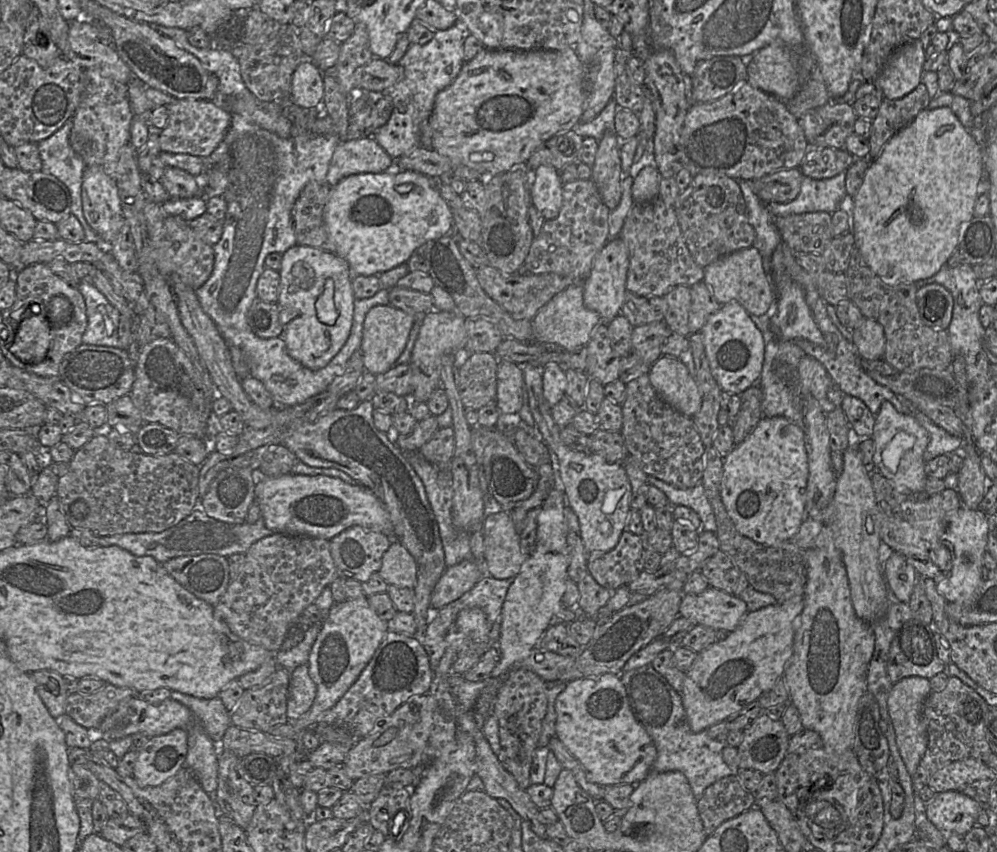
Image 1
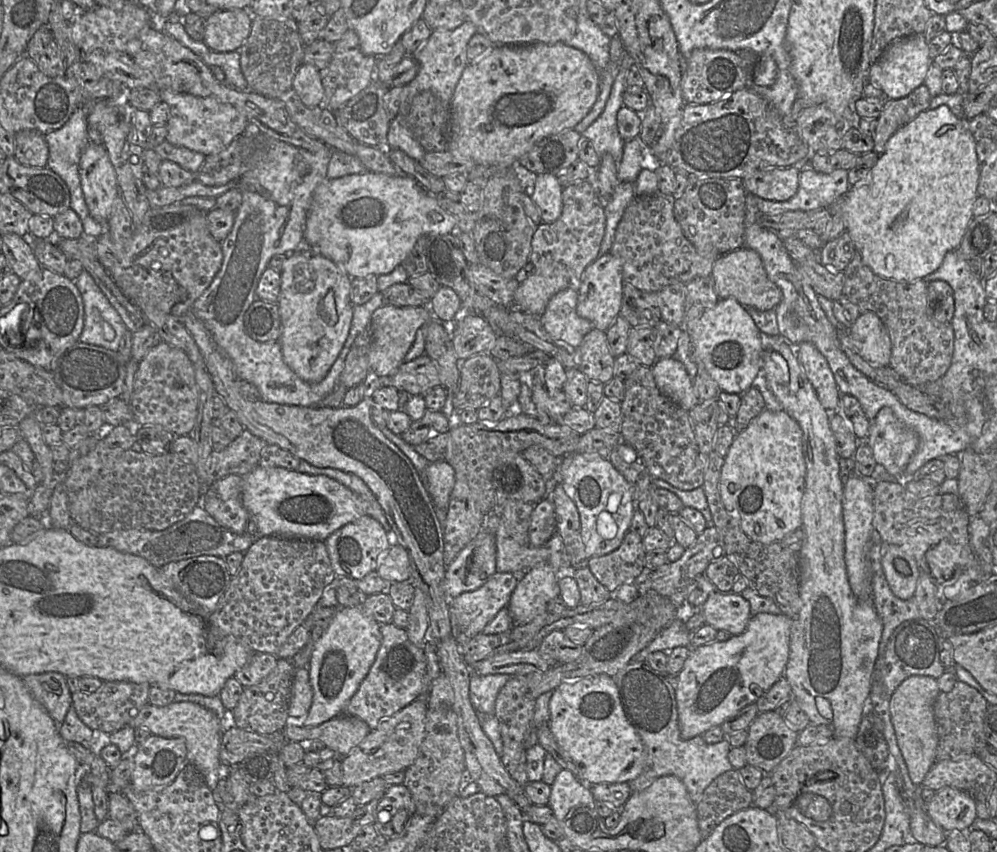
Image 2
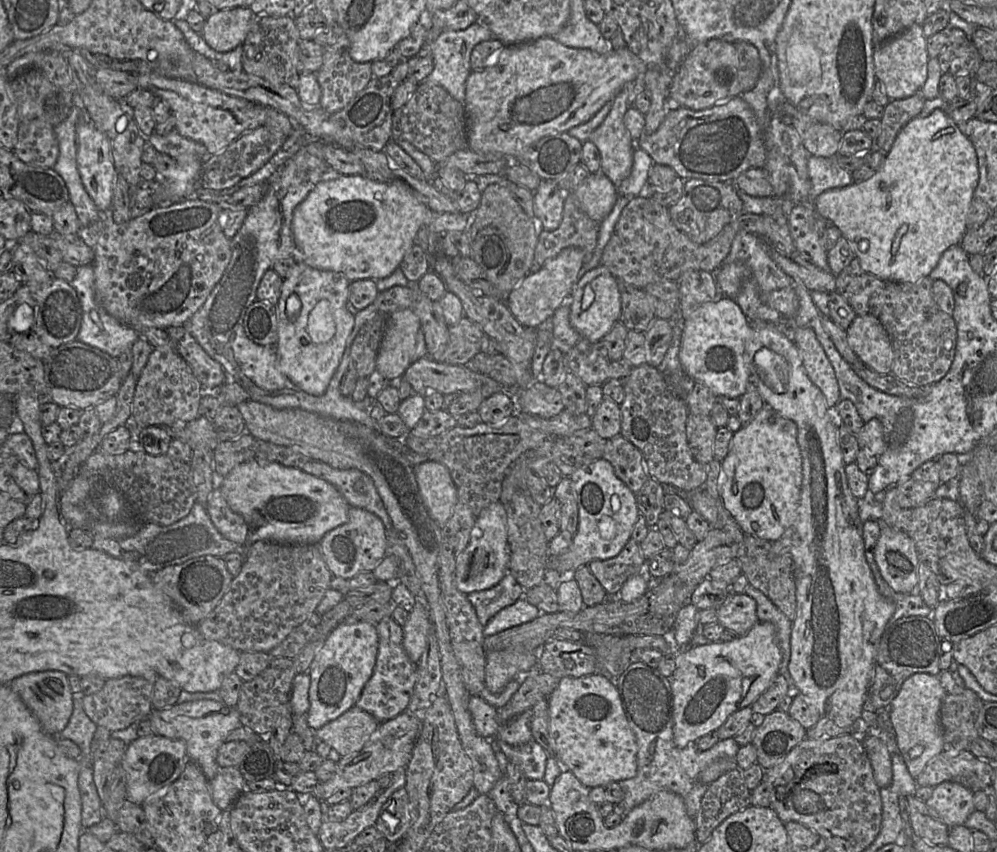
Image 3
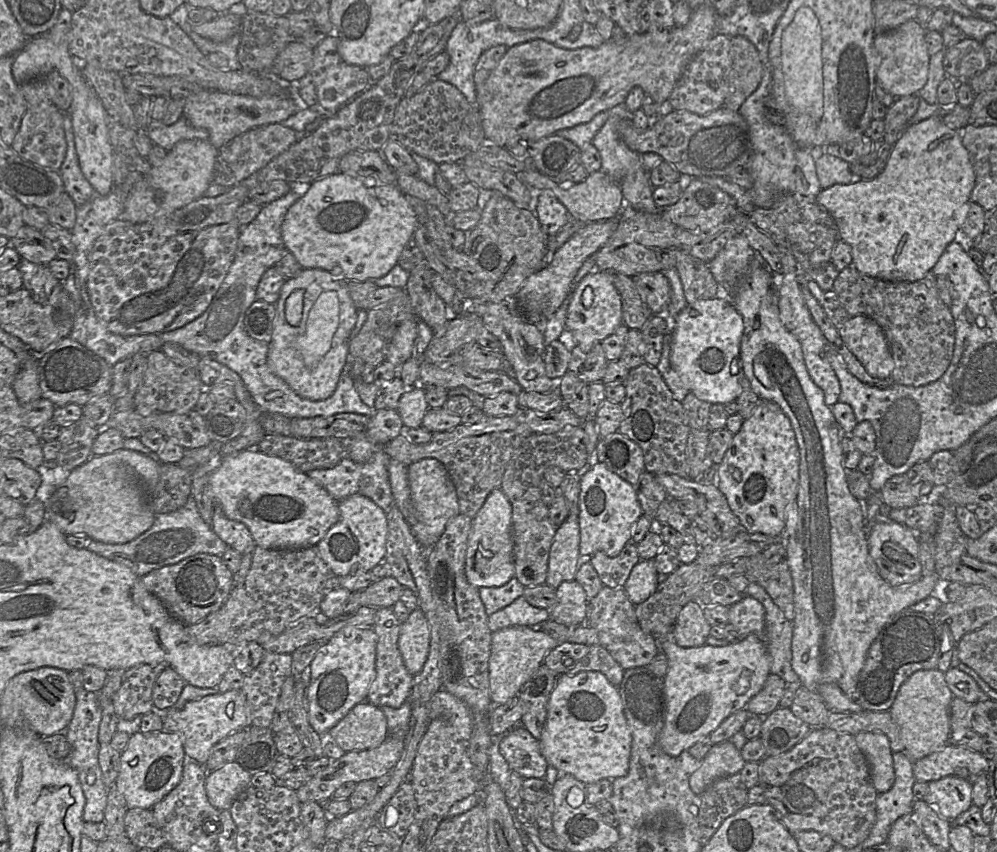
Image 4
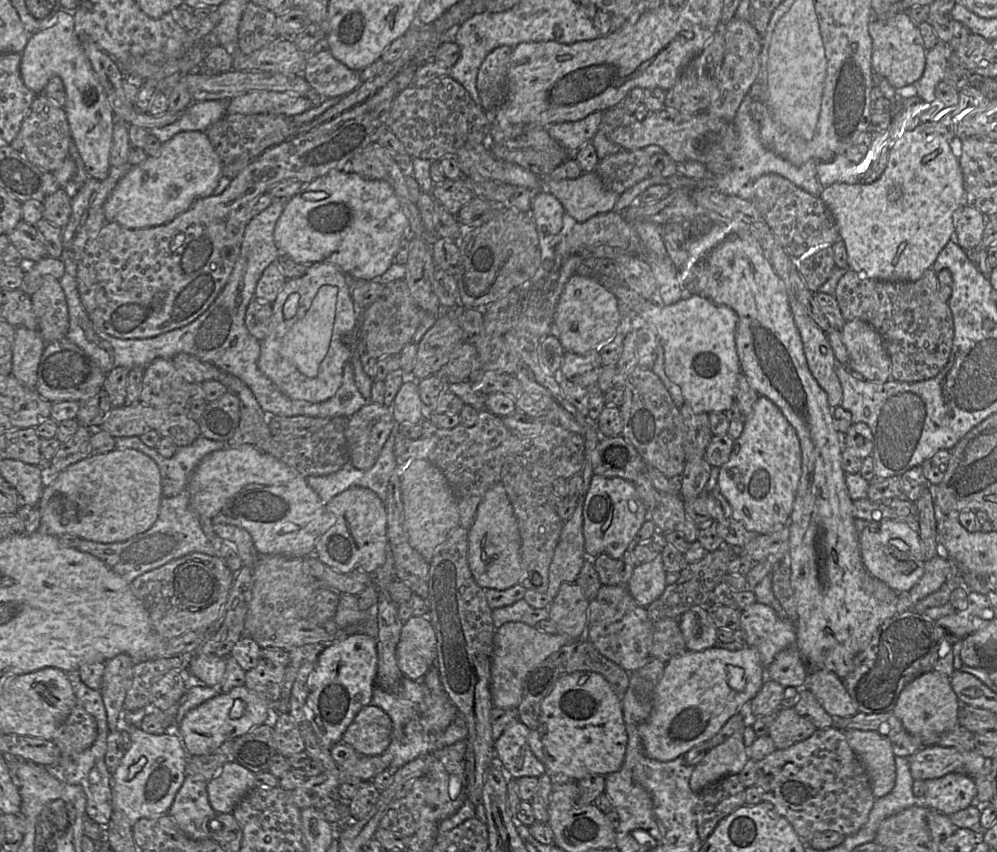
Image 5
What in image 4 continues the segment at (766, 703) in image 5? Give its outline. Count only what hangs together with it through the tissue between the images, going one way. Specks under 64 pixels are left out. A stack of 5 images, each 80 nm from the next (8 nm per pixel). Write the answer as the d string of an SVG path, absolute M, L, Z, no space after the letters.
M769 674L762 690L747 704L751 716L767 716L775 711L787 688L786 682L776 674Z

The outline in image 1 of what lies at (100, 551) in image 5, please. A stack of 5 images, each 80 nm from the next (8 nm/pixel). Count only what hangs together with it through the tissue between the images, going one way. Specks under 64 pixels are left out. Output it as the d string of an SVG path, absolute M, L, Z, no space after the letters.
M196 507L191 514L176 525L159 533L125 533L100 537L100 546L119 546L136 556L151 556L160 564L180 556L206 553L228 557L235 553L246 553L256 541L274 533L265 526L260 517L255 523L227 523L208 516L202 508Z

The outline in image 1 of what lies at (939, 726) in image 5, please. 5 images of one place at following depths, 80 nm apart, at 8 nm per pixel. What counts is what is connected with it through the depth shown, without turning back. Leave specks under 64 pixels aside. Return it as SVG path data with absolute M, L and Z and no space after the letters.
M910 676L893 684L887 700L888 713L895 731L896 744L911 776L917 770L928 744L923 707L926 698L931 692L929 679Z

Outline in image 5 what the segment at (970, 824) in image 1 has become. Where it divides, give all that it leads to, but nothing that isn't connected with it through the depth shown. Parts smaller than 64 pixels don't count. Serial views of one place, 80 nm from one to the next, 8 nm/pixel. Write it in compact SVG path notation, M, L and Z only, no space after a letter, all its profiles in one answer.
M948 773L925 780L924 805L947 816L976 804L975 780L960 773Z

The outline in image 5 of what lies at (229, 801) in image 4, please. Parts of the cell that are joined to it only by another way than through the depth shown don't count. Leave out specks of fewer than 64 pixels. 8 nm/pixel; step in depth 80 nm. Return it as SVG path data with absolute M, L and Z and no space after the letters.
M235 761L225 763L207 782L206 790L211 807L216 812L232 813L238 802L255 787L254 775Z

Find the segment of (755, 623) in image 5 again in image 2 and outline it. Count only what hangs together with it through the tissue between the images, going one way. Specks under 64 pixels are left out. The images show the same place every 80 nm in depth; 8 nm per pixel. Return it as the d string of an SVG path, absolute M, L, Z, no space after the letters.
M716 590L700 607L694 607L704 616L706 624L733 635L742 634L751 615L750 603L741 594Z

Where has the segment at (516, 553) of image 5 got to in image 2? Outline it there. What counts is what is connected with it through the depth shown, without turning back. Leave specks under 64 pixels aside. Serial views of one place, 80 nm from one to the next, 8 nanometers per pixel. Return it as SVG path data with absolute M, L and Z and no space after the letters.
M483 528L446 568L444 586L449 600L477 590L495 573L495 535Z

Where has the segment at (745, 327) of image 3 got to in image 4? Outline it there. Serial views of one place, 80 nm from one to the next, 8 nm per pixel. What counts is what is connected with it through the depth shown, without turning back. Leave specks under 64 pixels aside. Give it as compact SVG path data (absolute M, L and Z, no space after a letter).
M715 297L699 299L687 304L674 320L669 320L669 330L672 336L670 364L689 392L711 404L726 405L736 401L742 390L741 379L745 377L740 356L740 343L744 332L744 323L741 314L737 311L732 301Z

